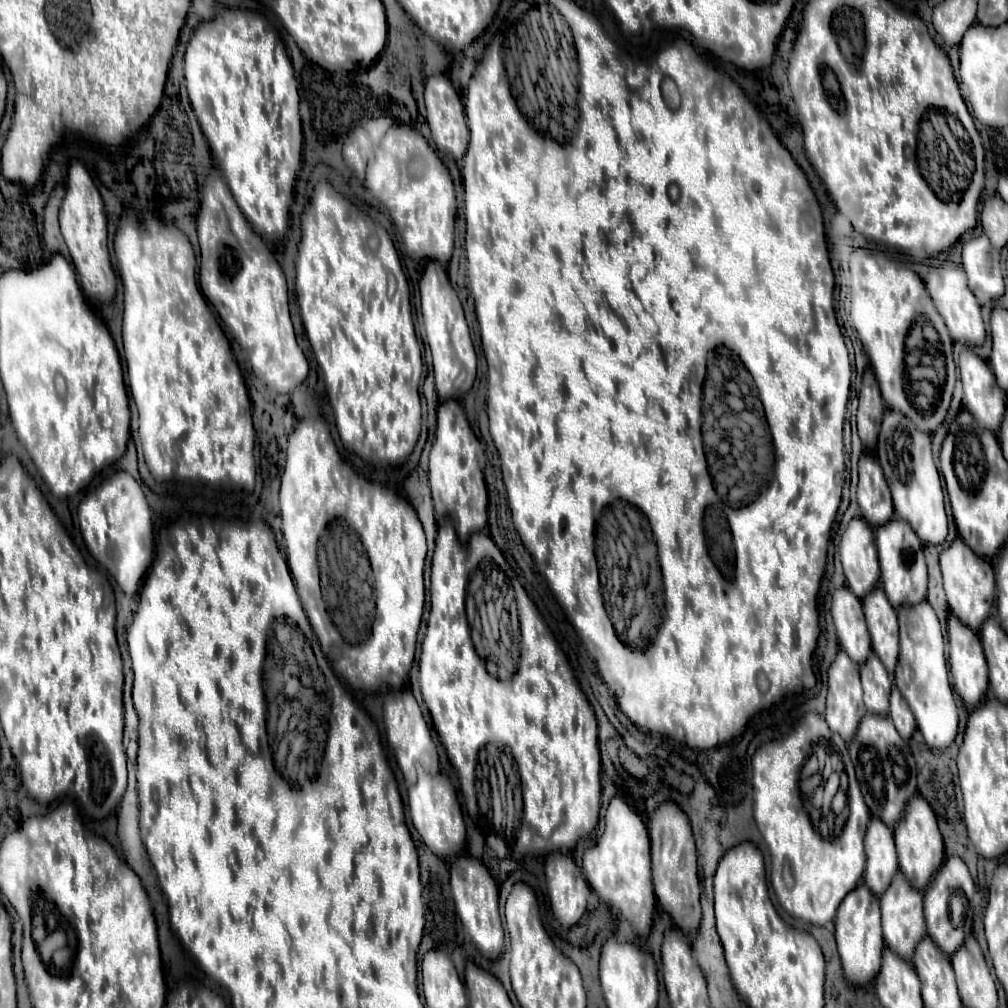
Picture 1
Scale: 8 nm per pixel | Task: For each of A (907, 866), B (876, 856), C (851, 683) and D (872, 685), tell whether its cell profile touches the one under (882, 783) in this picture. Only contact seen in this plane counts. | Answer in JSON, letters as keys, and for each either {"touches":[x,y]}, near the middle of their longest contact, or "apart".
{"A":{"touches":[905,808]},"B":{"touches":[882,821]},"C":{"touches":[857,726]},"D":{"touches":[875,714]}}

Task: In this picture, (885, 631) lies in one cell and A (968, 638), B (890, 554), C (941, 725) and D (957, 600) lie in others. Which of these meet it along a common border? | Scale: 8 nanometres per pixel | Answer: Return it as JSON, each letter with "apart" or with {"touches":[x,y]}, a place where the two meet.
{"A":"apart","B":{"touches":[886,596]},"C":{"touches":[898,641]},"D":"apart"}

